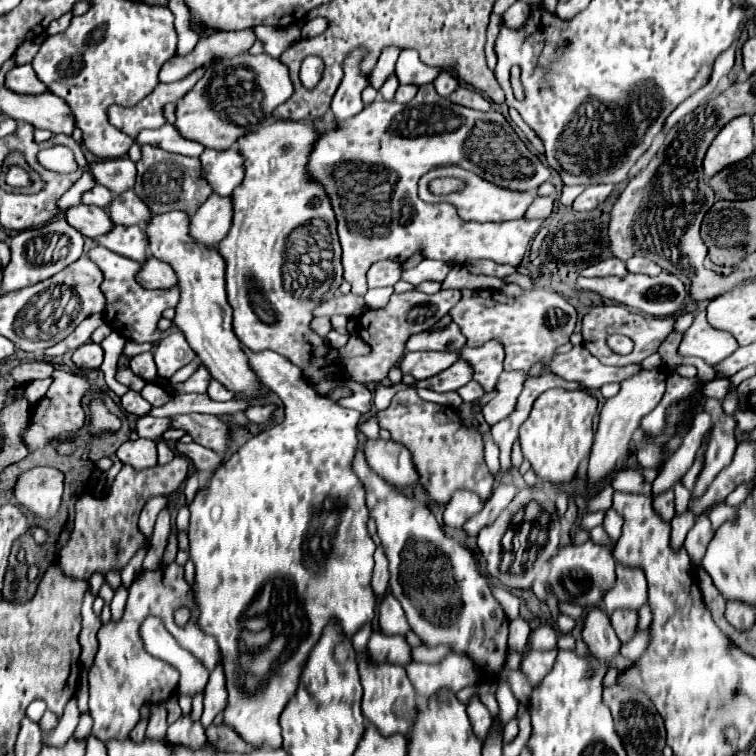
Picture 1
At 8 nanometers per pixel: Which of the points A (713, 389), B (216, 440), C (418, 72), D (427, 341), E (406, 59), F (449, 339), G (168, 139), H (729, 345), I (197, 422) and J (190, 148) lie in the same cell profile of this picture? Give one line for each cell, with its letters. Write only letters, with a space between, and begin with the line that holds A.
A
B I
C E
D F
G J
H

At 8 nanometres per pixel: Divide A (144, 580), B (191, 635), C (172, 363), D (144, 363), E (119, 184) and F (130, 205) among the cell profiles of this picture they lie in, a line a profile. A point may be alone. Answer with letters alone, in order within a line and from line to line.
A B
C
D
E
F

